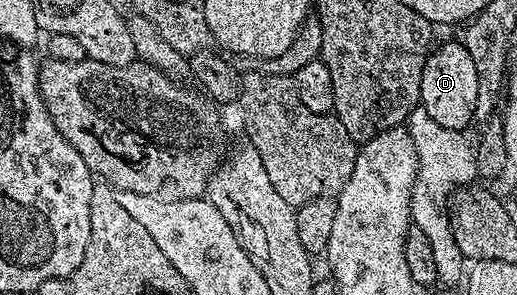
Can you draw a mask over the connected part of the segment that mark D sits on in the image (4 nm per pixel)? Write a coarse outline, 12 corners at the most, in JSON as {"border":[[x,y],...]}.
{"border":[[464,43],[441,44],[421,75],[420,107],[460,132],[479,78]]}

